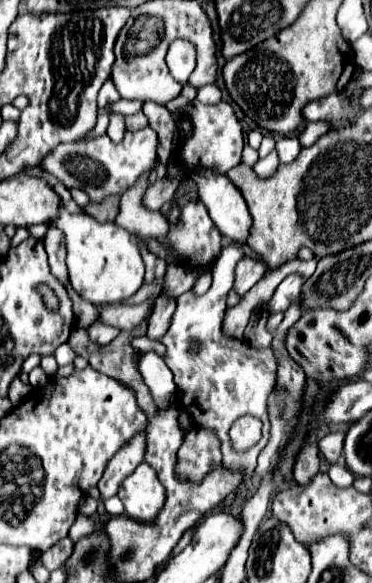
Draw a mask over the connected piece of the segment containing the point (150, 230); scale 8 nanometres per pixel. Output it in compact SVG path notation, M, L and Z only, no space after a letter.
M142 176L132 188L128 188L120 200L120 212L116 216L116 224L126 228L130 234L140 234L150 240L166 240L170 230L168 220L158 212L148 212L142 206L142 194L148 188L148 176Z

